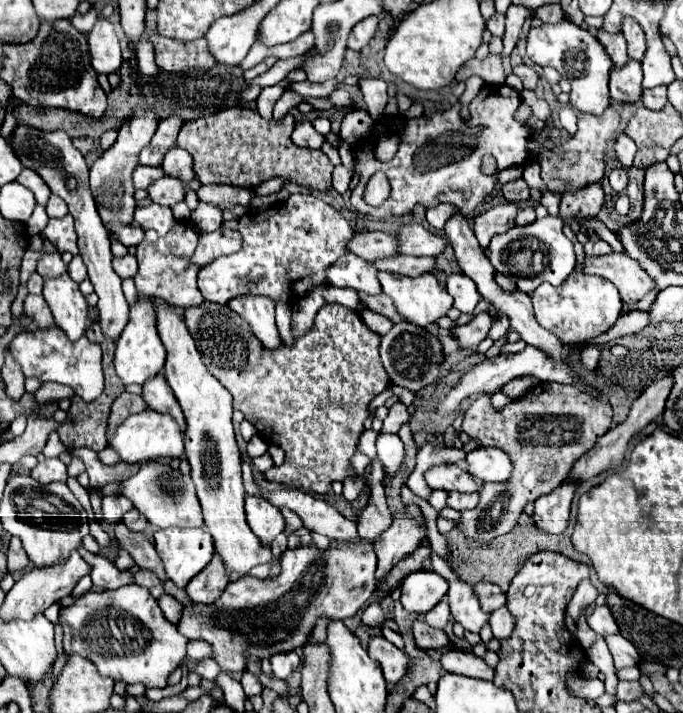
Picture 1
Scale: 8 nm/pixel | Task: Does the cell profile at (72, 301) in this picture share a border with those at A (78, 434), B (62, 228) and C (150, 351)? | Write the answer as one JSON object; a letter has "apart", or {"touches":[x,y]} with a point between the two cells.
{"A":{"touches":[89,327]},"B":"apart","C":"apart"}

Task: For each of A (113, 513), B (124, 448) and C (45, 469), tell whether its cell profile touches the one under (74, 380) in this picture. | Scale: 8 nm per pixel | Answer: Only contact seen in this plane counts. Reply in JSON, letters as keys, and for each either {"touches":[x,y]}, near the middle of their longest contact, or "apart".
{"A":"apart","B":"apart","C":"apart"}

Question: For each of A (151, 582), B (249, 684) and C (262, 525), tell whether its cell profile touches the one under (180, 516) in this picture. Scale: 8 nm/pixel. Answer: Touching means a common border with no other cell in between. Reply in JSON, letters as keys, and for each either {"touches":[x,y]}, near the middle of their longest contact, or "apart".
{"A":"apart","B":"apart","C":"apart"}

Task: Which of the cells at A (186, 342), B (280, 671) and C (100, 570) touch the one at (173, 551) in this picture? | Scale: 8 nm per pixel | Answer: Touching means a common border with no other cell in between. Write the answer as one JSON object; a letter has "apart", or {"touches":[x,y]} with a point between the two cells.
{"A":{"touches":[211,538]},"B":"apart","C":"apart"}

